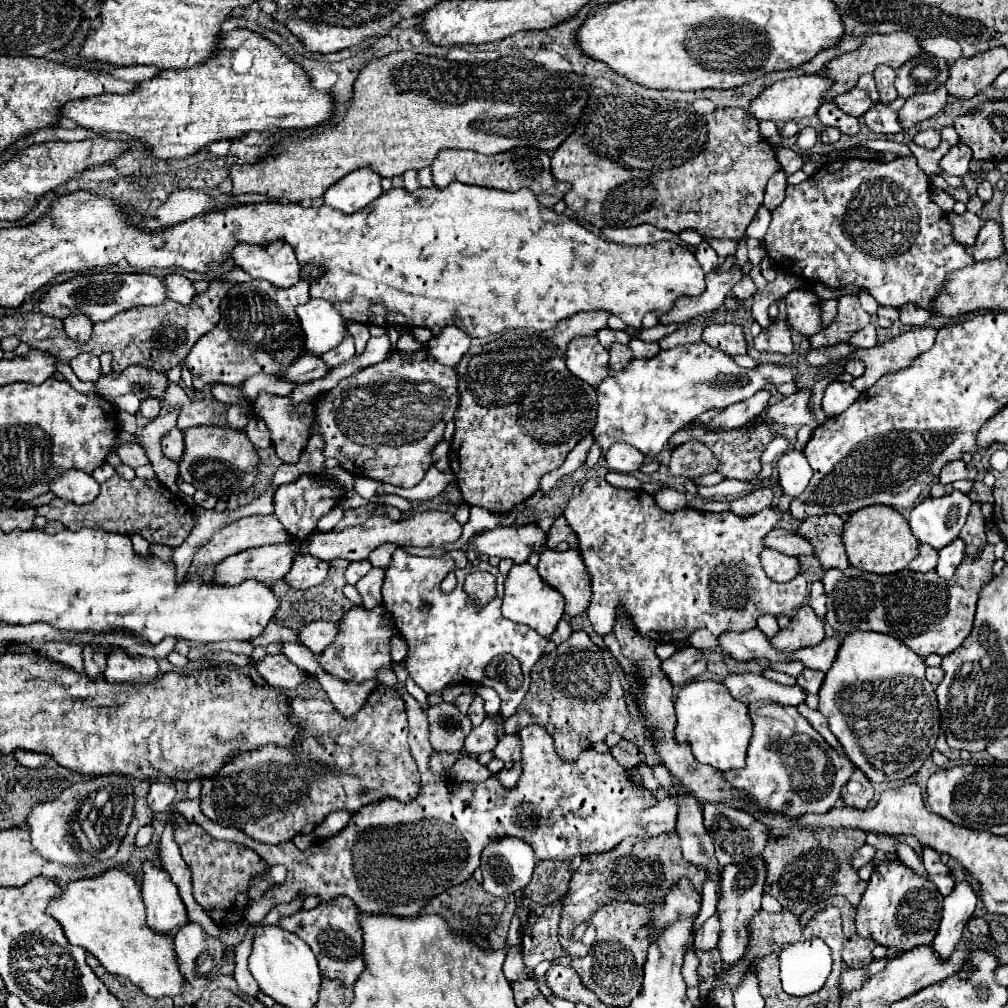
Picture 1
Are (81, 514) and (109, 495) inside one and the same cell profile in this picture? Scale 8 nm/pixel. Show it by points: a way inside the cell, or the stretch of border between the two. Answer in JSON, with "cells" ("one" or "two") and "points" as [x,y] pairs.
{"cells":"one","points":[[96,507]]}

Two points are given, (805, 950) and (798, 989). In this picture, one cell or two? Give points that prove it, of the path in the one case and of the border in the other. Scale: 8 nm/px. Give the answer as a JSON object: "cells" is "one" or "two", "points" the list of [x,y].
{"cells":"one","points":[[802,970]]}

